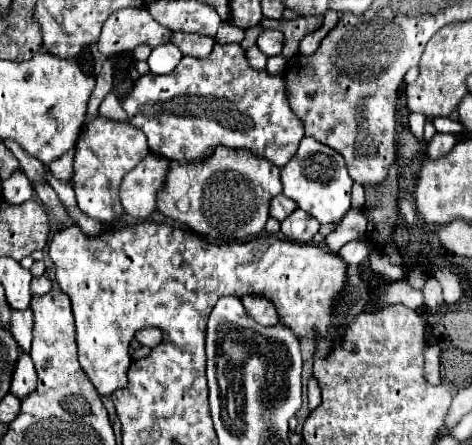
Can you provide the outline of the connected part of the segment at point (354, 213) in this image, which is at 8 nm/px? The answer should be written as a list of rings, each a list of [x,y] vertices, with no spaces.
[[[351,208],[347,212],[347,216],[337,224],[337,228],[325,238],[325,242],[327,242],[331,252],[337,252],[343,244],[361,238],[365,234],[365,230],[367,230],[365,214],[357,208]]]

